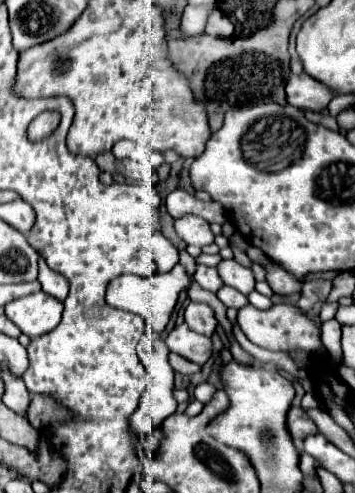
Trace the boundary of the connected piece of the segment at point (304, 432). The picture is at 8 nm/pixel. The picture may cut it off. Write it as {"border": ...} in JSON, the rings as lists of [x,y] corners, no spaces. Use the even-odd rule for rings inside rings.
{"border":[[[291,407],[289,415],[287,415],[287,429],[295,443],[307,439],[307,435],[319,433],[315,423],[311,423],[311,419],[307,419],[307,413],[303,411],[303,407]]]}

